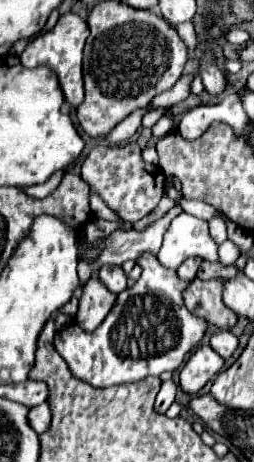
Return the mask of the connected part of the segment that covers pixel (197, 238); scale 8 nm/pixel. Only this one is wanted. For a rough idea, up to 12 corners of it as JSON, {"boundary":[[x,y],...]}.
{"boundary":[[183,212],[157,259],[177,270],[193,256],[222,264],[207,222]]}

